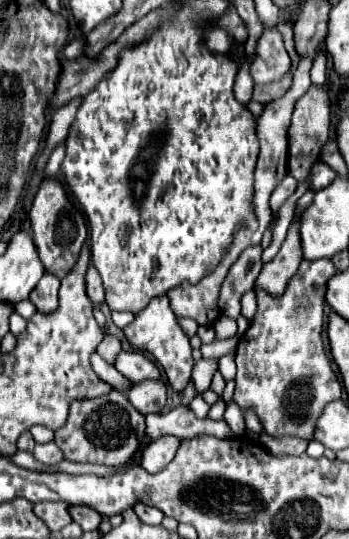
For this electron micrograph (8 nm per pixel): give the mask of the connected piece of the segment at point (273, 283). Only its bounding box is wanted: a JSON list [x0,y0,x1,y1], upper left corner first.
[255,223,303,297]

